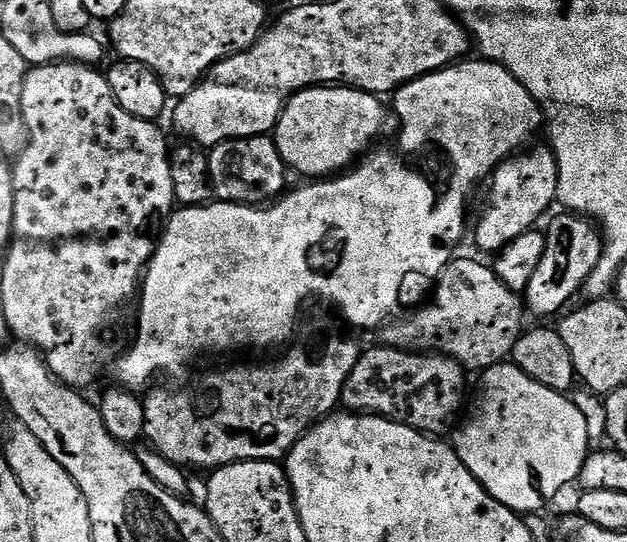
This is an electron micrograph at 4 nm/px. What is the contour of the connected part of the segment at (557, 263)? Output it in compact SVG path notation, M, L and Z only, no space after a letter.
M560 212L560 215L546 226L546 252L538 263L538 269L530 279L530 284L522 292L527 313L537 314L540 318L548 318L556 313L559 315L565 309L563 306L576 293L579 295L583 291L590 272L598 268L598 260L603 251L602 231L593 219L575 212Z

